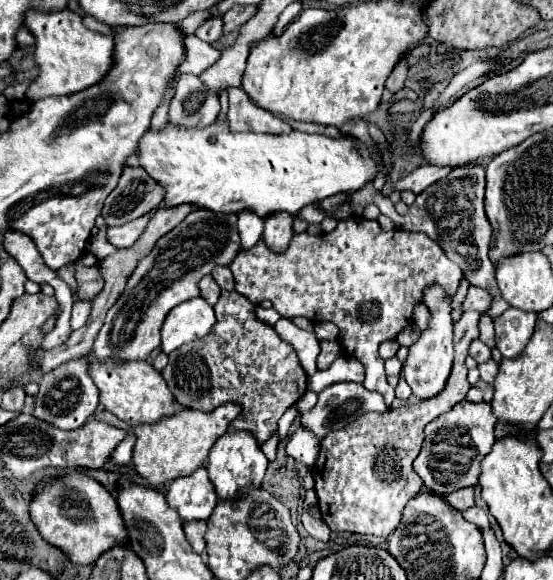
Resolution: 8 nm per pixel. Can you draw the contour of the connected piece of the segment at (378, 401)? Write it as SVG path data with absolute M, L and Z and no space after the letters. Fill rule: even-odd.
M338 382L338 384L332 384L318 394L318 404L312 410L302 414L302 424L310 430L340 430L366 412L378 412L378 414L388 412L384 396L364 388L364 384Z

